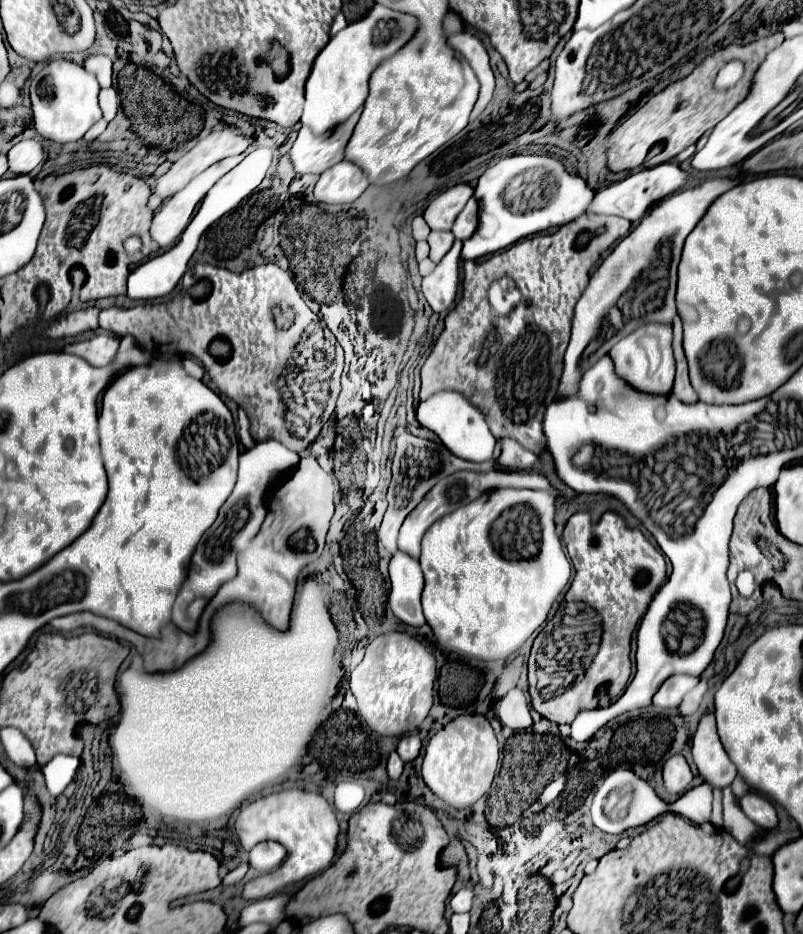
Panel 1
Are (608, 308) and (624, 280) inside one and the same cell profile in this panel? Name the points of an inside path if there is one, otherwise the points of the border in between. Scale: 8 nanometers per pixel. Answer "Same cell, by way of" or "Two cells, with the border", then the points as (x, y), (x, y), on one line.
Same cell, by way of (615, 294)

